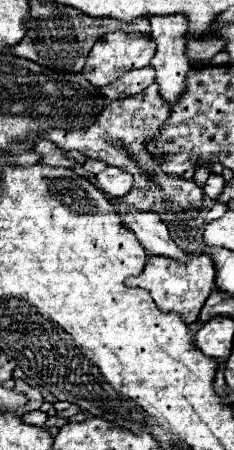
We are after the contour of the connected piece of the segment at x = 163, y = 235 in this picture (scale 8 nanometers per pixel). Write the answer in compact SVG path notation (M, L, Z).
M127 210L125 216L125 224L129 230L135 232L135 236L139 238L139 242L143 244L143 248L153 254L153 256L165 256L165 258L175 258L177 262L187 262L189 254L185 250L181 250L171 238L169 238L169 230L165 224L161 224L161 220L157 218L157 214L141 214L137 210Z

